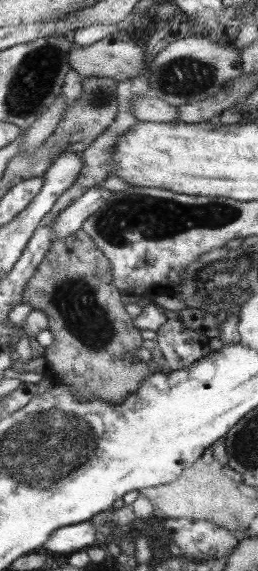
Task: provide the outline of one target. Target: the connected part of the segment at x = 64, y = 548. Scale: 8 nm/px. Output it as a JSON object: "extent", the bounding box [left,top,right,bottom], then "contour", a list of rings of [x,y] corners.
{"extent":[43,521,98,555],"contour":[[[90,521],[64,526],[55,532],[43,547],[47,551],[56,552],[56,554],[71,555],[95,546],[98,543],[95,538],[96,533],[98,532]]]}

